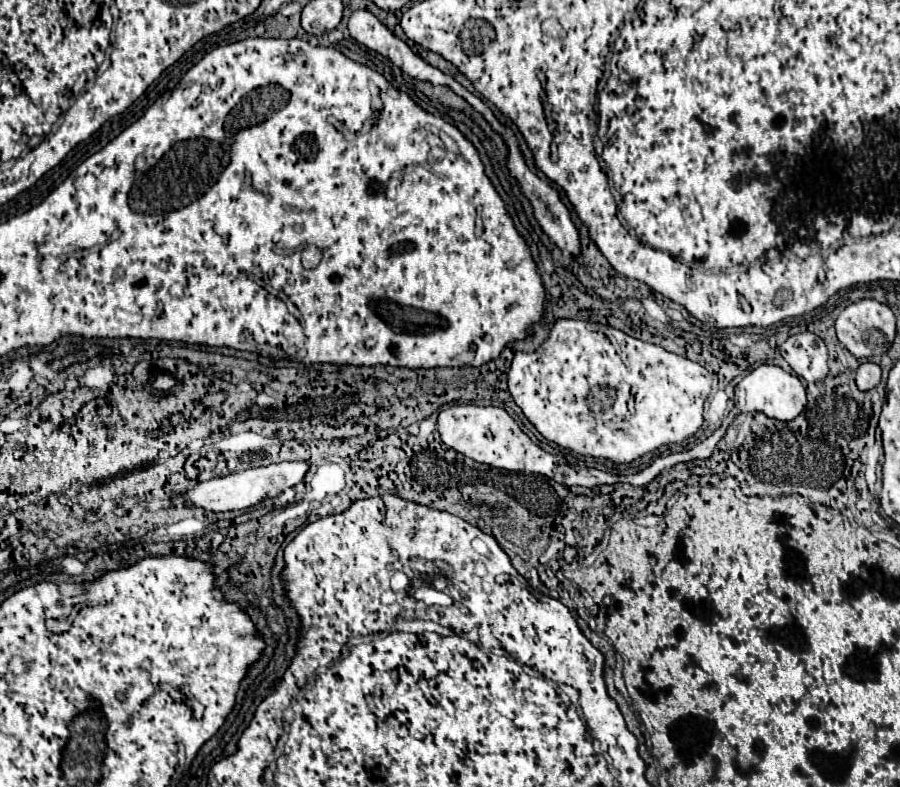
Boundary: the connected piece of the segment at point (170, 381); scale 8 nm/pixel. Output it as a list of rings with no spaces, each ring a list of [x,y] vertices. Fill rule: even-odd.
[[[156,374],[154,376],[154,388],[162,390],[162,392],[170,392],[172,386],[176,386],[176,378],[172,378],[170,374]]]

